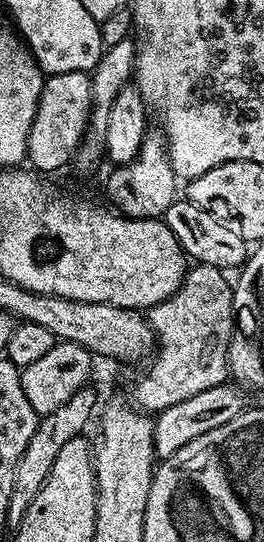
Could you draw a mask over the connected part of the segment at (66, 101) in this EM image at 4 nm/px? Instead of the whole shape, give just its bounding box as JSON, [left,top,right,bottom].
[27,71,92,175]

